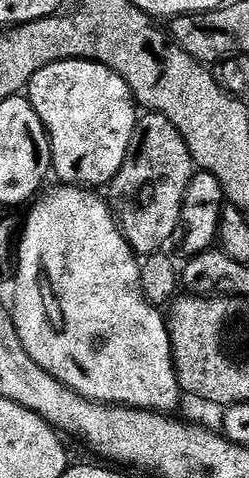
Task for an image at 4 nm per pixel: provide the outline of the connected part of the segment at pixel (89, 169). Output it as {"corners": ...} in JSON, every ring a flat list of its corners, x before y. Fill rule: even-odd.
{"corners":[[71,60,59,61,54,65,43,67,33,78,31,78,27,88,27,96,29,102,35,107,35,111,39,115,39,119,45,125,45,130,49,132,49,146,53,152,53,168,52,172,57,173,58,182,64,183,69,187,97,187,93,185,108,186,112,182,113,177,123,167,123,163,129,154,129,144,133,138,133,133,137,130,137,122,139,120,139,106,133,96,133,92,129,89,129,84,124,81,115,71,108,69,106,66,88,60]]}

